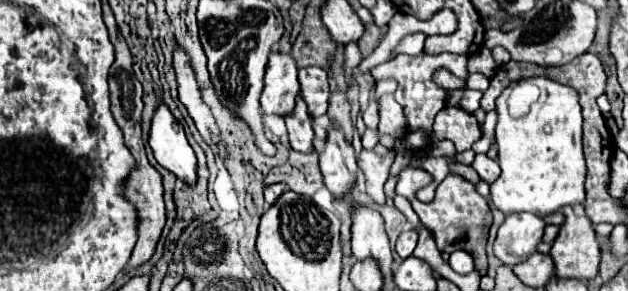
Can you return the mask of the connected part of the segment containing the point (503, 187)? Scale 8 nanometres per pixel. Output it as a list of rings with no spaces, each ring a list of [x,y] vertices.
[[[530,78],[538,86],[540,98],[530,106],[530,112],[522,118],[512,118],[508,110],[508,96],[512,86],[508,86],[496,100],[498,124],[496,124],[496,144],[498,144],[498,164],[502,174],[490,184],[490,200],[504,214],[532,212],[540,218],[560,210],[562,206],[582,204],[586,200],[586,160],[582,150],[582,110],[578,104],[578,94],[570,86],[562,86],[550,78]]]

